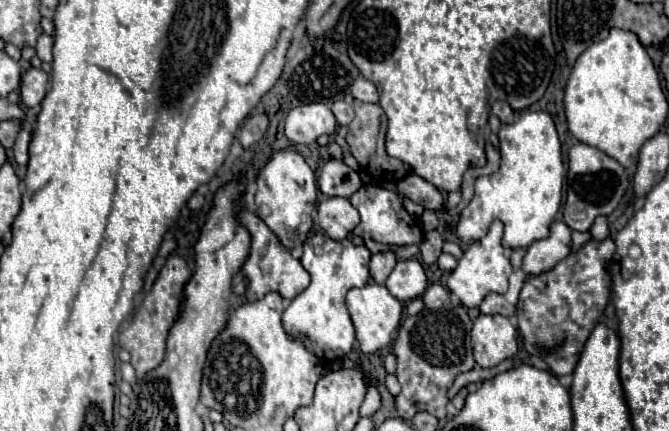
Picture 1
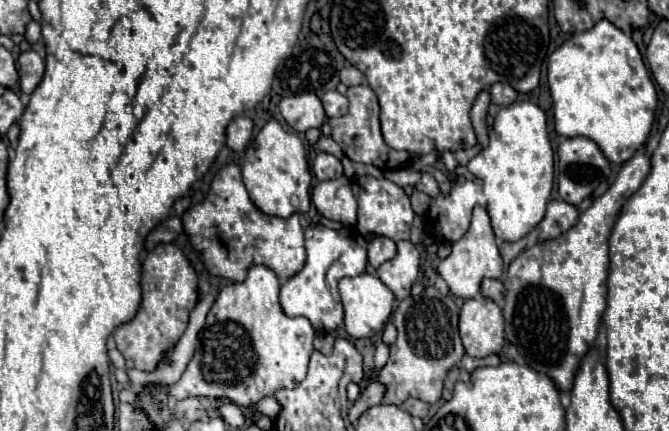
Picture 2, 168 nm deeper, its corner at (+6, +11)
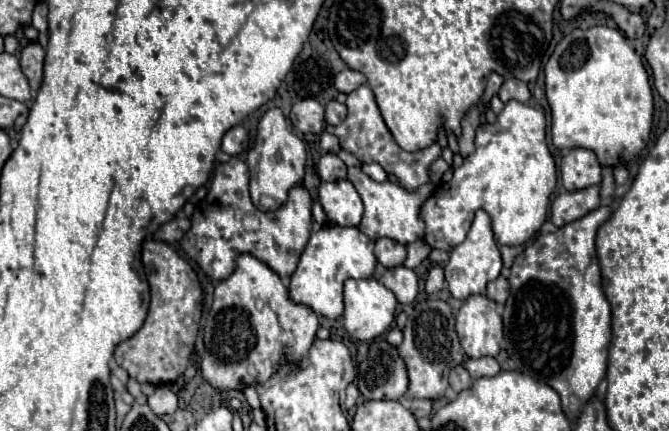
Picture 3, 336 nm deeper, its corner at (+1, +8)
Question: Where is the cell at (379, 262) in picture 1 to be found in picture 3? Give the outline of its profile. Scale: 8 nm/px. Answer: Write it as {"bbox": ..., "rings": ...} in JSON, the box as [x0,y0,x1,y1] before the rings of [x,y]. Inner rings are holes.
{"bbox":[375,239,407,267],"rings":[[[377,239],[375,257],[383,267],[399,267],[399,265],[403,265],[407,251],[405,251],[405,245],[395,243],[393,239]]]}

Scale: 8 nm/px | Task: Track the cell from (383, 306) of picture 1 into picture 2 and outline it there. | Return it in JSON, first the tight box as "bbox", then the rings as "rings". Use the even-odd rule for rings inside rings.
{"bbox":[338,272,394,338],"rings":[[[364,272],[356,278],[342,278],[338,282],[338,290],[342,296],[342,304],[344,304],[344,326],[350,336],[368,338],[384,330],[384,324],[392,312],[394,294],[390,292],[390,288],[386,288],[386,284],[380,282],[378,276]]]}

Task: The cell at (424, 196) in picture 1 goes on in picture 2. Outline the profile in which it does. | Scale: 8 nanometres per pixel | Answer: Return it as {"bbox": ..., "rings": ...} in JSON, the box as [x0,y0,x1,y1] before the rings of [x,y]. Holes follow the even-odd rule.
{"bbox":[416,172,440,198],"rings":[[[428,172],[422,176],[422,180],[416,184],[416,188],[418,188],[420,192],[428,194],[430,198],[436,198],[436,196],[440,194],[440,188],[438,188],[438,182],[436,182],[436,178],[434,178],[432,174],[428,174]]]}

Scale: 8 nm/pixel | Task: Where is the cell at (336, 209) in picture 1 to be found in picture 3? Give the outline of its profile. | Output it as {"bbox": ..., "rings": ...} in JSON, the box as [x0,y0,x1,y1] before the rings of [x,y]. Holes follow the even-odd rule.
{"bbox":[319,179,363,227],"rings":[[[347,179],[333,181],[333,183],[321,183],[319,203],[323,205],[325,215],[341,227],[357,227],[361,223],[363,203],[353,183]]]}

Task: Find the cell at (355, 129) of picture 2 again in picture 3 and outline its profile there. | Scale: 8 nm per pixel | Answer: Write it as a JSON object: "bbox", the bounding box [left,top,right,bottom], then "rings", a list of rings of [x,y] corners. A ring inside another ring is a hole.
{"bbox":[325,85,441,191],"rings":[[[361,85],[359,89],[351,91],[347,95],[347,109],[349,109],[349,115],[347,119],[333,127],[333,125],[327,125],[325,131],[333,133],[341,147],[349,153],[353,153],[361,163],[379,163],[389,175],[395,175],[401,183],[401,187],[405,187],[407,191],[413,191],[417,189],[419,185],[427,183],[429,181],[429,165],[441,157],[441,147],[435,143],[423,151],[415,151],[415,153],[409,153],[409,151],[403,151],[391,137],[381,113],[379,113],[379,107],[377,107],[377,101],[375,101],[375,95],[371,91],[369,85]]]}

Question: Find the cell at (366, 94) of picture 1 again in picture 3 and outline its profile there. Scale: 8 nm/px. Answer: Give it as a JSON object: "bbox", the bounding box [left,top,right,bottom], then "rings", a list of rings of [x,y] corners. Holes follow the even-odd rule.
{"bbox":[335,69,367,93],"rings":[[[343,69],[335,77],[335,87],[343,93],[351,93],[353,89],[357,89],[359,85],[365,85],[365,83],[367,83],[367,77],[359,71],[353,71],[353,69]]]}

